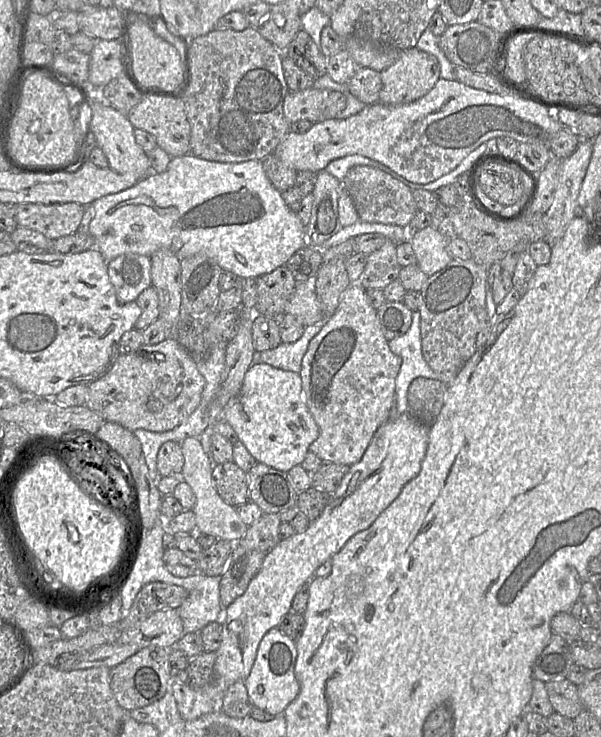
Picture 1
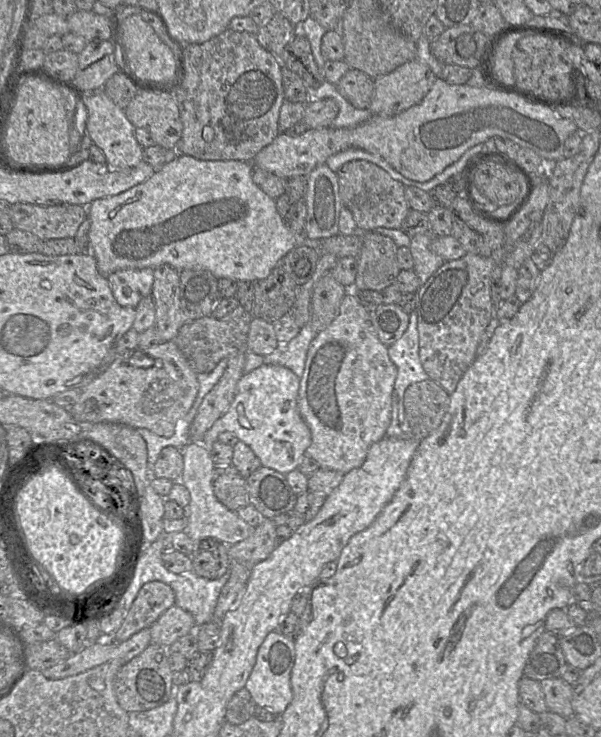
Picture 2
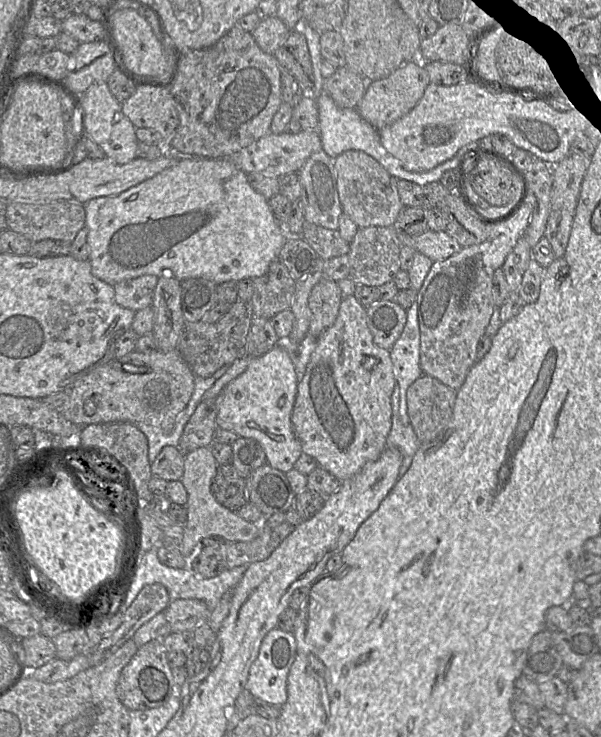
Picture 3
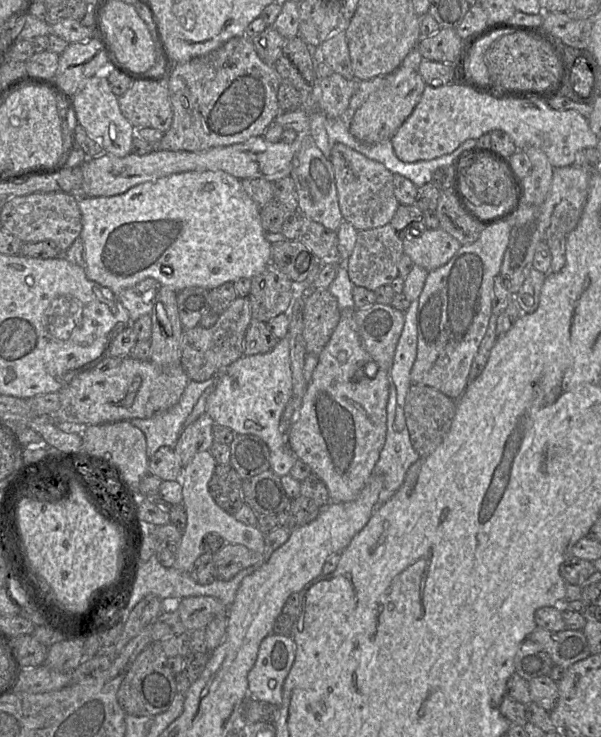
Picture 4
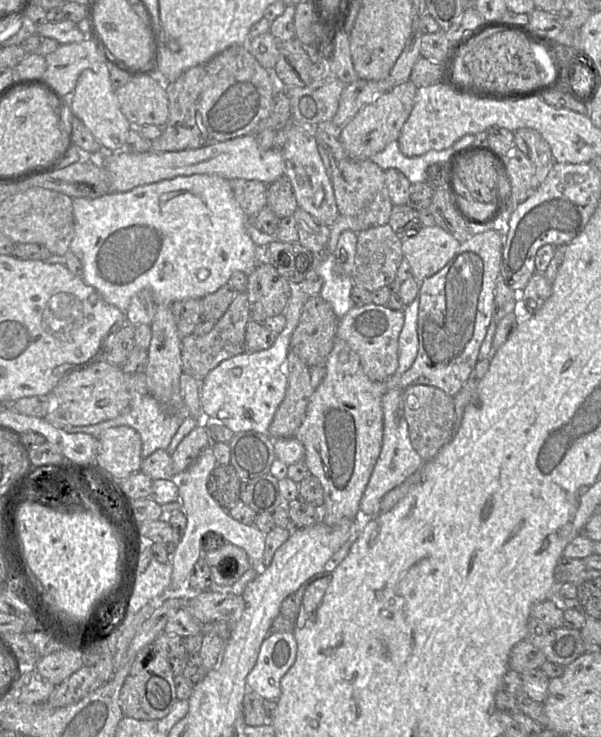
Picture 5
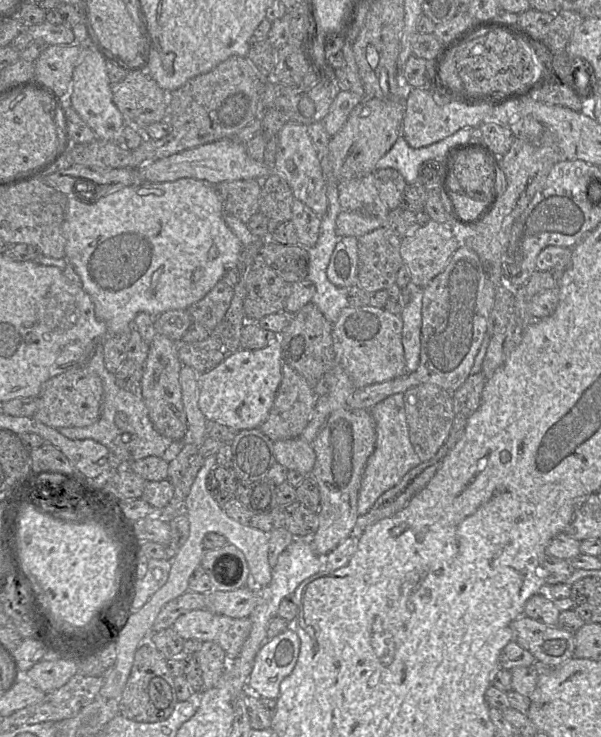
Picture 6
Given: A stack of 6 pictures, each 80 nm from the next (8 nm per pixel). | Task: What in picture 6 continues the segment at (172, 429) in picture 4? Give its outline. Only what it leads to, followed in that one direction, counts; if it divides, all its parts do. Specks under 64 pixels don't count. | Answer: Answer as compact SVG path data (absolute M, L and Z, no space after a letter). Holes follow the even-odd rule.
M103 342L97 345L94 355L85 367L96 373L102 380L103 397L100 416L95 423L89 426L60 427L56 429L69 439L93 439L106 446L112 456L112 470L124 468L125 465L129 466L133 461L148 456L161 457L173 441L160 435L154 429L139 390L125 390L116 384L115 374L109 372L104 363ZM117 412L124 412L127 415L125 425L117 426L115 424L114 418Z

